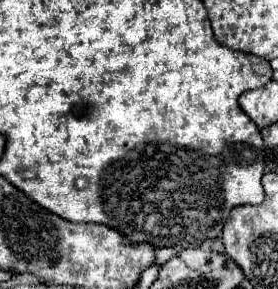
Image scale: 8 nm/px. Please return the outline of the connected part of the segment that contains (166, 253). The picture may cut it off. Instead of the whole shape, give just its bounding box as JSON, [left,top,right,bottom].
[155,246,180,264]

